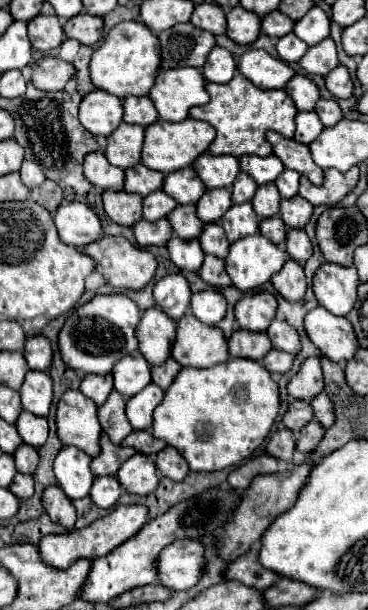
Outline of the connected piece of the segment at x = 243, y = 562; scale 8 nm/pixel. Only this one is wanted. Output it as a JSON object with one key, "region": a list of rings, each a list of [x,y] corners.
{"region":[[[256,548],[242,554],[238,560],[230,562],[226,572],[224,572],[224,578],[240,582],[240,584],[250,586],[250,588],[256,588],[260,592],[270,588],[270,584],[274,584],[278,580],[278,576],[274,576],[274,572],[264,570],[258,564],[258,550]]]}

